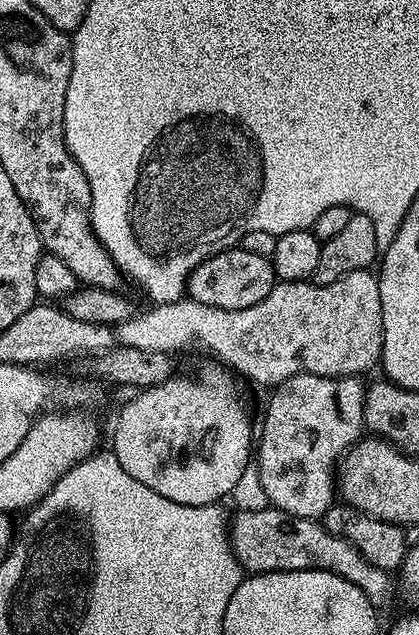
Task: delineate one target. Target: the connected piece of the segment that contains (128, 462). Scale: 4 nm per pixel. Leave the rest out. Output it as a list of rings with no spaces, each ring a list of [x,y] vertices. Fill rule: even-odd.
[[[219,362],[207,363],[197,370],[196,376],[173,374],[166,382],[162,382],[162,386],[137,391],[133,395],[136,397],[117,414],[116,429],[112,432],[112,444],[110,444],[110,451],[118,458],[118,462],[122,462],[122,470],[126,470],[126,474],[130,474],[130,478],[138,478],[138,482],[142,482],[142,486],[150,486],[150,490],[162,494],[162,498],[170,498],[170,502],[178,502],[186,506],[202,506],[223,501],[223,496],[230,495],[239,486],[248,464],[250,468],[250,457],[254,452],[254,432],[252,436],[252,424],[248,421],[243,406],[240,405],[240,392],[236,389],[237,377]]]

